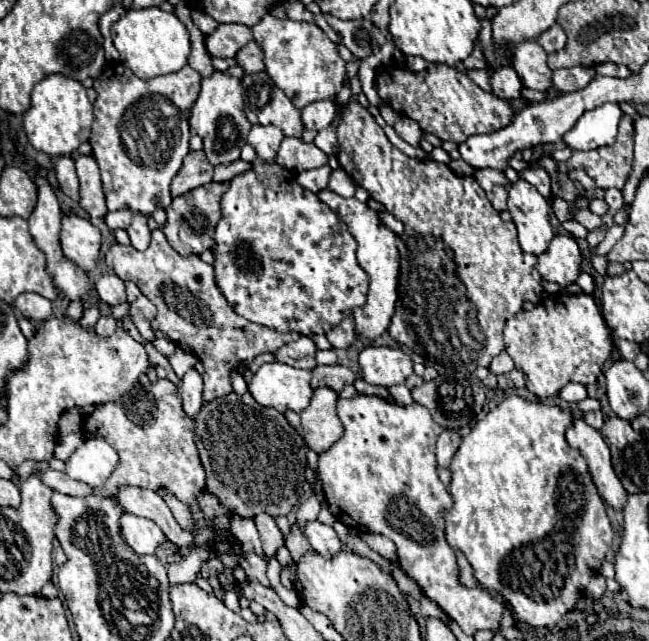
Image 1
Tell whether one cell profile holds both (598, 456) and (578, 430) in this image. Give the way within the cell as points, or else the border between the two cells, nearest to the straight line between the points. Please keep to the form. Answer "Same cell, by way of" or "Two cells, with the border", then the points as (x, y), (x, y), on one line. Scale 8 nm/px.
Same cell, by way of (597, 455), (594, 446)

